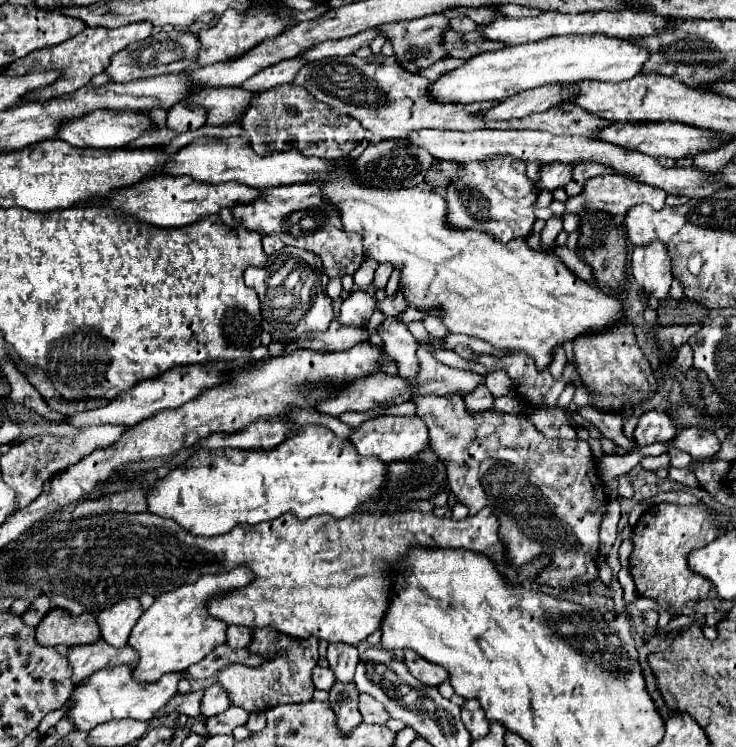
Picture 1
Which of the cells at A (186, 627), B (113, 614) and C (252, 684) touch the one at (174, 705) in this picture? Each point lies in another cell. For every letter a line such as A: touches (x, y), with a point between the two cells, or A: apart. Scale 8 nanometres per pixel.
A: apart
B: apart
C: apart

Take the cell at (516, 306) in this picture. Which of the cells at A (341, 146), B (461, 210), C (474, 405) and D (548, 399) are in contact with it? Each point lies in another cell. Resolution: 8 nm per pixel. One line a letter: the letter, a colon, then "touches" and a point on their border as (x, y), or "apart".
A: touches (286, 150)
B: touches (460, 228)
C: apart
D: touches (531, 358)

